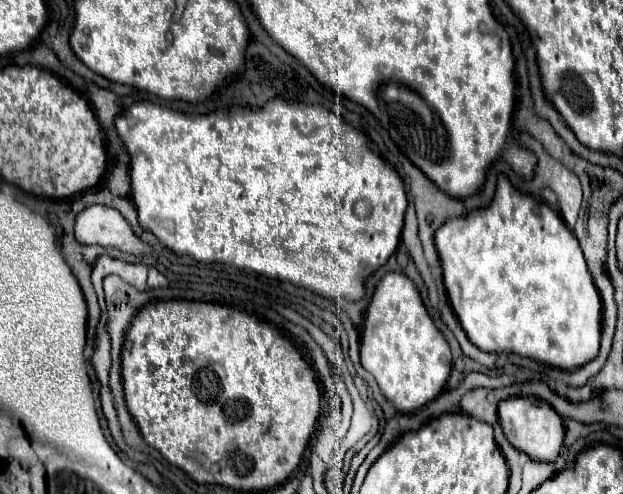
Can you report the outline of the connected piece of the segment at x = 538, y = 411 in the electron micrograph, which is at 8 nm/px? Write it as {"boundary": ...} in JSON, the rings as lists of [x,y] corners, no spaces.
{"boundary":[[[507,398],[499,404],[499,422],[507,440],[537,462],[555,462],[563,448],[565,426],[563,418],[543,400],[537,398]]]}

